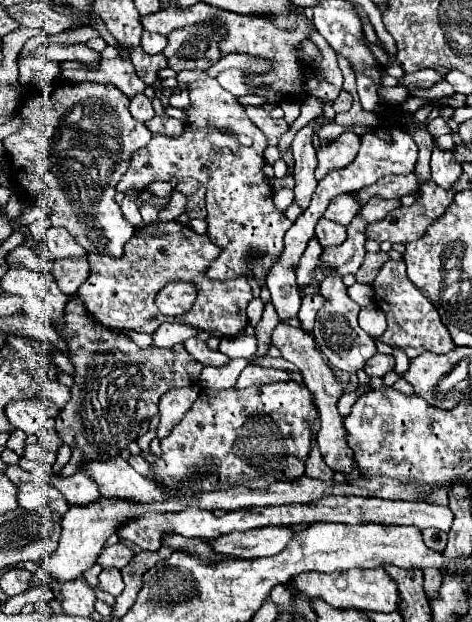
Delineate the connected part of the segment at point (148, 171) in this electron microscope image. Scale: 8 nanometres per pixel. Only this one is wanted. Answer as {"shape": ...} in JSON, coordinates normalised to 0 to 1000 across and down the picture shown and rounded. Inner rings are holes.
{"shape":[[[434,125],[400,135],[405,170],[392,177],[392,212],[379,222],[324,219],[320,228],[294,238],[278,251],[278,267],[261,280],[248,305],[269,312],[273,305],[307,305],[324,289],[358,293],[367,283],[413,286],[434,302],[434,334],[439,334],[439,378],[451,392],[468,399],[468,412],[447,421],[434,444],[443,450],[481,450],[502,441],[536,441],[549,457],[561,457],[561,441],[595,405],[604,370],[621,360],[604,344],[587,341],[578,331],[578,305],[570,289],[557,283],[553,267],[557,241],[566,222],[544,209],[506,161],[472,145],[460,129]],[[498,219],[532,219],[536,232],[523,238],[502,228]]]}

